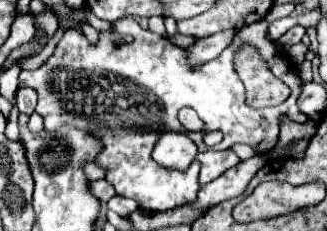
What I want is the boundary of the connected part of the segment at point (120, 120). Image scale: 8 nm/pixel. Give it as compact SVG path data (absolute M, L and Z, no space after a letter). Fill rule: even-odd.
M122 18L112 26L112 30L100 32L100 42L96 46L86 40L80 28L70 28L64 32L62 40L56 46L56 52L44 66L32 72L22 70L20 86L28 86L38 92L36 112L44 118L46 130L58 130L64 124L72 124L100 136L100 140L104 142L104 150L96 158L96 164L108 170L106 180L116 188L118 196L136 200L140 210L166 212L196 202L196 194L200 190L200 162L194 160L186 170L164 168L154 162L152 148L160 132L184 132L198 146L198 152L208 150L202 142L202 132L188 132L180 124L180 108L194 108L204 122L204 132L220 130L224 134L224 140L216 146L216 150L228 150L234 144L248 144L258 150L264 138L268 138L268 148L272 150L278 142L282 110L294 122L308 120L308 116L302 114L296 106L302 86L296 64L266 36L268 20L244 26L236 32L232 44L220 54L220 58L192 70L186 64L186 54L182 48L170 44L158 34L152 34L150 30L140 28L138 22L132 18ZM112 34L130 34L134 42L118 46L112 42ZM242 42L254 44L260 50L262 58L270 64L274 76L290 86L292 94L282 106L258 110L246 106L244 84L232 66L234 52Z

